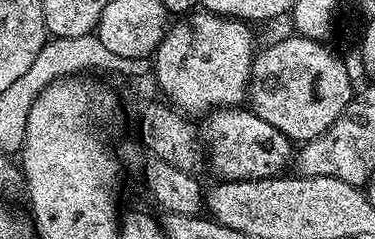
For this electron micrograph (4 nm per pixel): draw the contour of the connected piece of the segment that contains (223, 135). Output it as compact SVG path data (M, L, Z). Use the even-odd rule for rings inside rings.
M222 108L214 110L208 115L205 122L205 134L203 130L203 142L207 147L207 162L214 166L221 173L222 179L234 182L244 178L276 178L282 173L285 165L290 165L291 159L295 154L294 143L289 141L279 128L271 128L267 120L259 120L259 116L248 108Z

